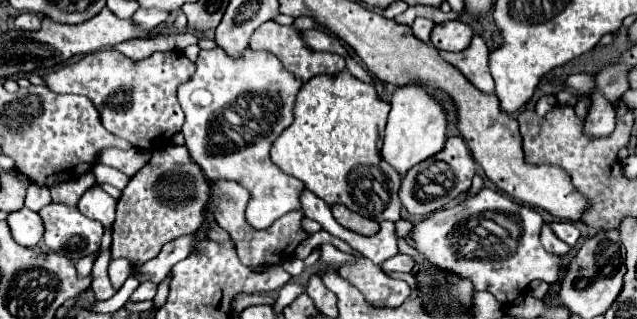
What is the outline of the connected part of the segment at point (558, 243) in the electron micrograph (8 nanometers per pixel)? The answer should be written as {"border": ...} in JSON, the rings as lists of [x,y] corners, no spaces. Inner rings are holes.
{"border":[[[545,223],[543,225],[543,229],[541,229],[541,243],[543,243],[543,247],[549,251],[549,253],[555,253],[555,255],[567,255],[569,253],[569,245],[567,243],[563,243],[553,231],[551,231],[551,227]]]}

